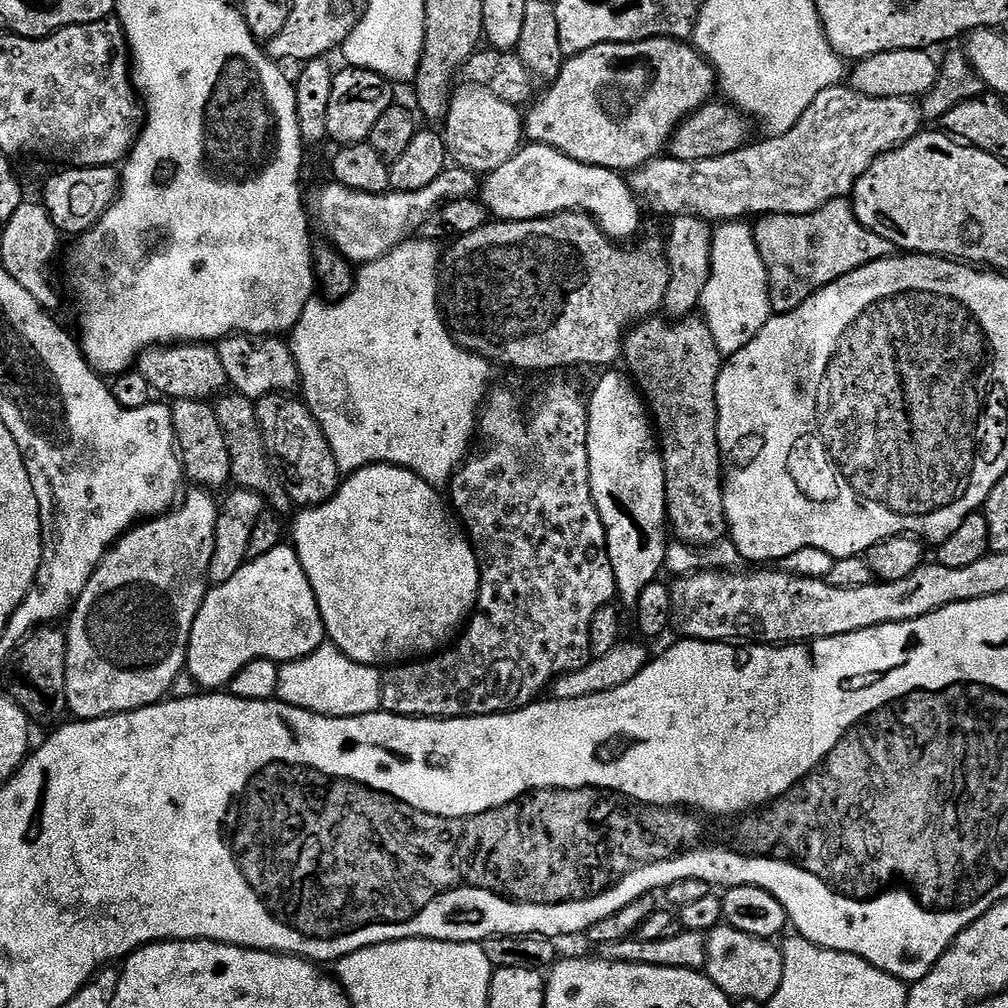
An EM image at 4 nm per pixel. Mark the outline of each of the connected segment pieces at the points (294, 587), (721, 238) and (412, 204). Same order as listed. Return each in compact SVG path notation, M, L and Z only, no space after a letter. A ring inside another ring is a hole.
M287 543L279 544L270 554L262 554L262 558L257 560L248 560L230 582L209 587L208 593L204 596L202 606L194 618L194 626L190 630L190 642L188 643L188 662L186 665L187 675L196 679L196 683L204 690L220 690L232 683L232 680L244 667L252 660L273 660L275 662L287 662L290 660L300 660L304 656L310 655L314 650L318 650L326 642L322 614L319 612L318 600L315 597L314 590L311 588L310 579L307 578L303 570L302 562L299 561L299 554L295 547Z
M724 222L712 233L712 269L710 282L706 282L706 290L702 294L702 319L710 326L710 334L714 334L714 342L718 350L725 356L733 356L742 346L766 326L766 322L774 315L772 311L772 295L768 293L768 275L766 266L758 254L756 239L752 228L744 222Z
M449 166L444 173L426 190L413 192L386 191L382 194L355 192L335 182L328 185L316 196L314 220L320 223L322 231L328 235L327 243L341 252L353 265L363 266L382 258L390 250L404 243L424 219L431 217L449 200L467 200L478 192L477 173L467 172L465 168Z

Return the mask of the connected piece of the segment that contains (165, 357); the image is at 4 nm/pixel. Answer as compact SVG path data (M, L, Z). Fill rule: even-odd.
M193 342L148 348L140 355L138 370L146 382L150 382L153 393L160 392L169 401L203 400L219 397L229 387L228 375L222 366L219 351L211 343Z

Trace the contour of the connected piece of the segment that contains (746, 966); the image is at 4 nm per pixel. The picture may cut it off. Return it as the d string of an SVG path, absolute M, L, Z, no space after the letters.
M721 923L706 936L708 962L706 974L730 998L736 1000L758 1000L767 1002L782 986L784 953L775 948L772 940L763 940L754 934L742 934L742 930Z

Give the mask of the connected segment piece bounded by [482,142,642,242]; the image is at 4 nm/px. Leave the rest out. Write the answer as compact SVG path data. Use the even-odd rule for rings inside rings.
M535 142L525 143L514 154L514 158L510 158L510 162L505 162L498 166L498 170L483 177L482 203L497 221L537 220L543 216L552 216L556 212L587 212L600 225L600 229L617 242L631 241L628 239L640 228L640 212L642 213L642 205L637 200L636 193L621 173L593 164L583 164L562 154L557 148Z

